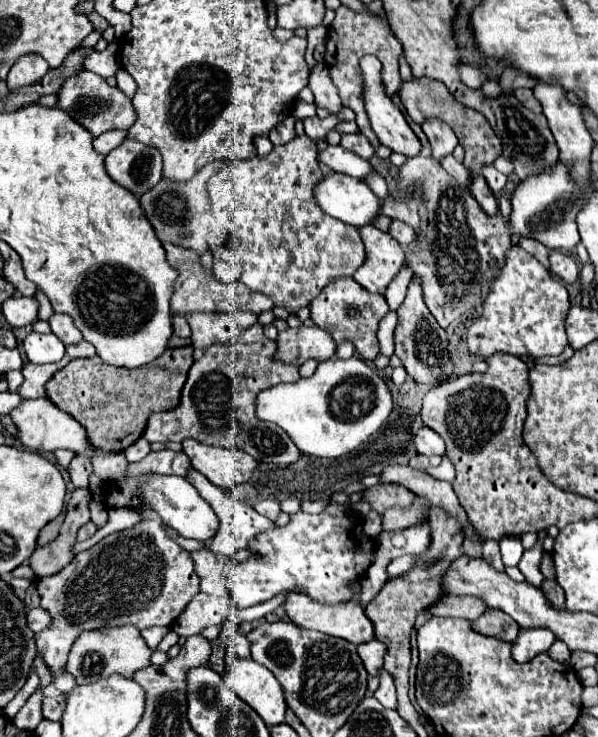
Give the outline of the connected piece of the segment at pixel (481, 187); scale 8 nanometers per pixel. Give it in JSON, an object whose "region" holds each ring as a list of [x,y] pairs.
{"region":[[[474,173],[474,175],[472,175],[470,191],[472,191],[474,199],[478,201],[478,205],[482,207],[484,213],[490,213],[492,217],[494,217],[494,213],[500,213],[500,209],[498,209],[498,201],[496,201],[496,197],[492,195],[492,191],[488,189],[488,185],[486,185],[482,173]]]}

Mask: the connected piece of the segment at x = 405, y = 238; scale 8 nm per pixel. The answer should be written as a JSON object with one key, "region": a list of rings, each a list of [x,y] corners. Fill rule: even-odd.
{"region":[[[392,219],[388,233],[390,233],[394,239],[398,239],[402,247],[406,247],[410,241],[414,241],[414,239],[416,239],[416,233],[414,233],[414,229],[412,229],[412,227],[408,227],[406,223],[398,221],[398,219]]]}

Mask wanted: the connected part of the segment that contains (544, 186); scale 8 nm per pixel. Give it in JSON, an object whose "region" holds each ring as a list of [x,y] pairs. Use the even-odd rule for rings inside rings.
{"region":[[[558,161],[554,169],[528,177],[516,187],[512,195],[510,223],[516,235],[534,237],[536,241],[544,243],[550,249],[574,249],[580,241],[580,235],[576,229],[578,211],[580,211],[580,201],[576,201],[576,185],[570,181],[566,165]]]}

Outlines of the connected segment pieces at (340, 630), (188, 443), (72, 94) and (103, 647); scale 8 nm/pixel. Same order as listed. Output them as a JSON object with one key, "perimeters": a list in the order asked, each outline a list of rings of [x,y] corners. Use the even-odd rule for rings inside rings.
{"perimeters":[[[[290,593],[286,599],[286,615],[292,623],[304,627],[304,629],[316,629],[326,635],[342,637],[354,645],[368,643],[376,639],[374,635],[374,623],[366,617],[364,607],[358,601],[346,601],[342,605],[322,605],[320,601],[314,601],[312,597],[306,597],[306,593]]],[[[194,439],[182,441],[182,451],[190,457],[194,469],[222,489],[234,489],[238,483],[252,479],[256,467],[256,459],[244,451],[202,445]]],[[[80,71],[78,75],[72,75],[70,79],[64,81],[62,89],[58,91],[56,107],[64,109],[74,121],[84,125],[94,137],[110,129],[128,129],[136,117],[132,101],[118,87],[110,87],[102,77],[90,71]]],[[[132,625],[108,627],[108,629],[82,631],[82,635],[71,647],[66,669],[76,677],[78,685],[84,685],[84,683],[94,683],[104,677],[110,677],[112,673],[122,673],[124,677],[132,677],[138,669],[150,665],[150,657],[152,657],[152,649],[144,643],[136,627]],[[86,655],[88,655],[88,663],[84,663]]]]}

